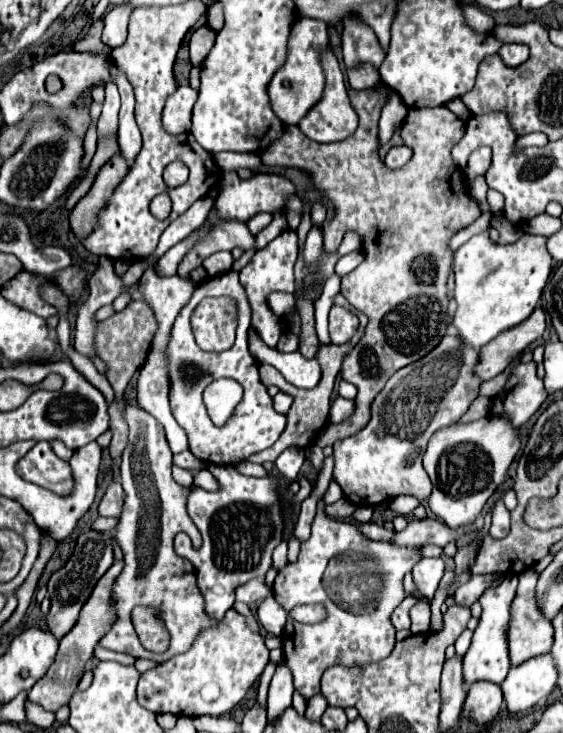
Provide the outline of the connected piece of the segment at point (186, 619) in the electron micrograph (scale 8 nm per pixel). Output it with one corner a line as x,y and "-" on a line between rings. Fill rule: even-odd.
127,406
125,420
129,424
129,444
121,460
121,486
125,490
125,506
115,528
115,540
123,548
125,568
119,574
113,596
117,606
117,622
101,638
99,646
125,652
133,658
149,658
155,662
165,662
169,656
189,650
195,638
221,624
221,620
205,612
205,598
197,588
197,574
187,558
181,558
173,550
173,538
177,532
189,534
189,538
201,538
197,526
187,514
187,496
195,490
179,486
171,478
171,452
165,440
165,432
153,416
143,412
139,406
-
135,606
153,608
171,636
171,644
165,652
149,652
137,638
131,622
131,612

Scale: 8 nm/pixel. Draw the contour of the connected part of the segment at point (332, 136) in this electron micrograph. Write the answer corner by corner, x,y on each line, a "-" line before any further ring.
329,50
325,54
325,96
317,102
317,108
313,108
313,112
309,112
309,116
305,116
305,120
301,120
299,128
303,130
303,134
315,142
335,142
335,140
345,140
347,136
351,136
357,128
357,114
349,102
347,96
347,88
343,84
343,74
341,68
337,64
337,58
333,56
333,52

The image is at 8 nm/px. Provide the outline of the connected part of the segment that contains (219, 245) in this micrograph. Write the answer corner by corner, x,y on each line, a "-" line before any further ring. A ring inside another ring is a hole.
217,224
217,228
213,228
213,232
209,232
209,236
205,236
205,240
201,240
201,244
189,252
189,258
181,262
177,274
189,280
189,274
201,266
207,256
233,248
241,248
243,252
255,250
255,236
249,232
247,224

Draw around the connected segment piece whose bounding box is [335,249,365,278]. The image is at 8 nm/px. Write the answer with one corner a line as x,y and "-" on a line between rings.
361,249
353,251
341,258
339,262
337,262
337,268
335,268
335,274
337,276
347,276
351,271
353,271
357,266
359,266
363,260
365,259
365,256
363,256
363,252
361,252

